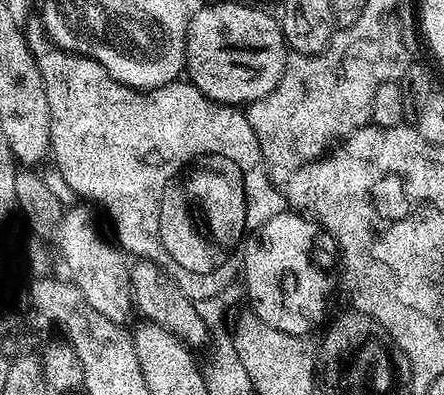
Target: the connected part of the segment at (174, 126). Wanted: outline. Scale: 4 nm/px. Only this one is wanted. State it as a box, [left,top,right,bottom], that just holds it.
[22,17,286,260]

